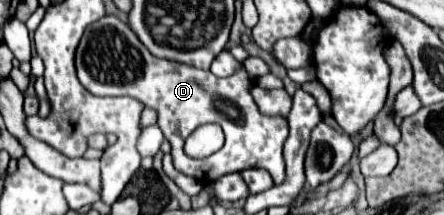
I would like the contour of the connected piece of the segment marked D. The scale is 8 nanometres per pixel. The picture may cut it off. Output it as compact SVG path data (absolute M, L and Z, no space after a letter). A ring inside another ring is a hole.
M103 16L97 22L93 22L91 26L87 26L87 30L77 46L77 52L75 52L75 68L77 68L79 82L91 94L95 94L95 96L131 96L131 98L139 100L143 106L153 108L157 112L157 126L163 130L165 138L171 144L173 166L179 172L193 176L199 182L209 182L211 174L213 174L213 182L215 182L217 178L231 174L231 172L241 172L247 168L265 168L273 176L275 184L285 180L283 144L289 134L287 120L283 116L265 116L259 112L259 108L251 96L253 78L245 72L245 68L241 68L239 72L235 72L229 78L217 78L209 70L199 70L193 66L183 66L177 62L169 62L169 60L161 60L157 56L151 56L151 52L139 42L139 38L133 34L133 30L115 16ZM209 122L221 126L221 130L225 134L223 148L203 160L189 158L183 152L183 144L185 144L187 136L197 126L209 124Z

